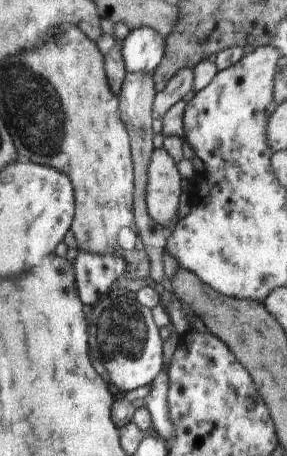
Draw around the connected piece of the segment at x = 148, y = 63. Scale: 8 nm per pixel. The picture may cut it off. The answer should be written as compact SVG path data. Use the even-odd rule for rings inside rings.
M147 26L130 31L121 47L126 72L142 71L153 74L164 59L164 41L166 39L158 35L156 29Z

